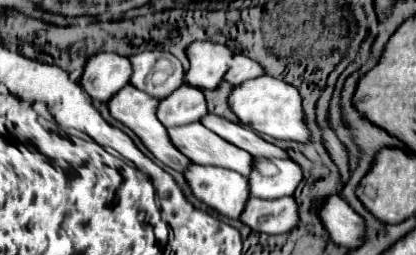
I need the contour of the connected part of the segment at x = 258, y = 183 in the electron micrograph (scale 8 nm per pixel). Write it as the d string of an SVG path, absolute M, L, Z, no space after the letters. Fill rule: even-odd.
M271 159L271 163L277 167L277 173L267 177L261 175L257 169L253 169L247 175L249 193L259 199L277 199L293 195L297 185L301 183L301 169L289 159Z

